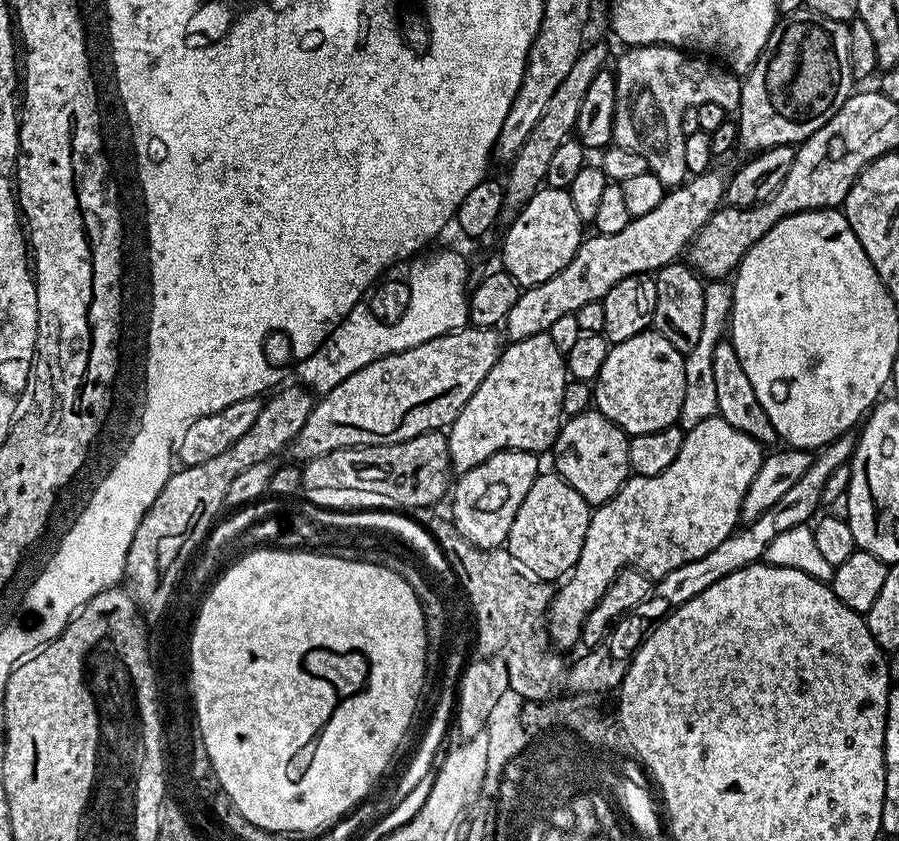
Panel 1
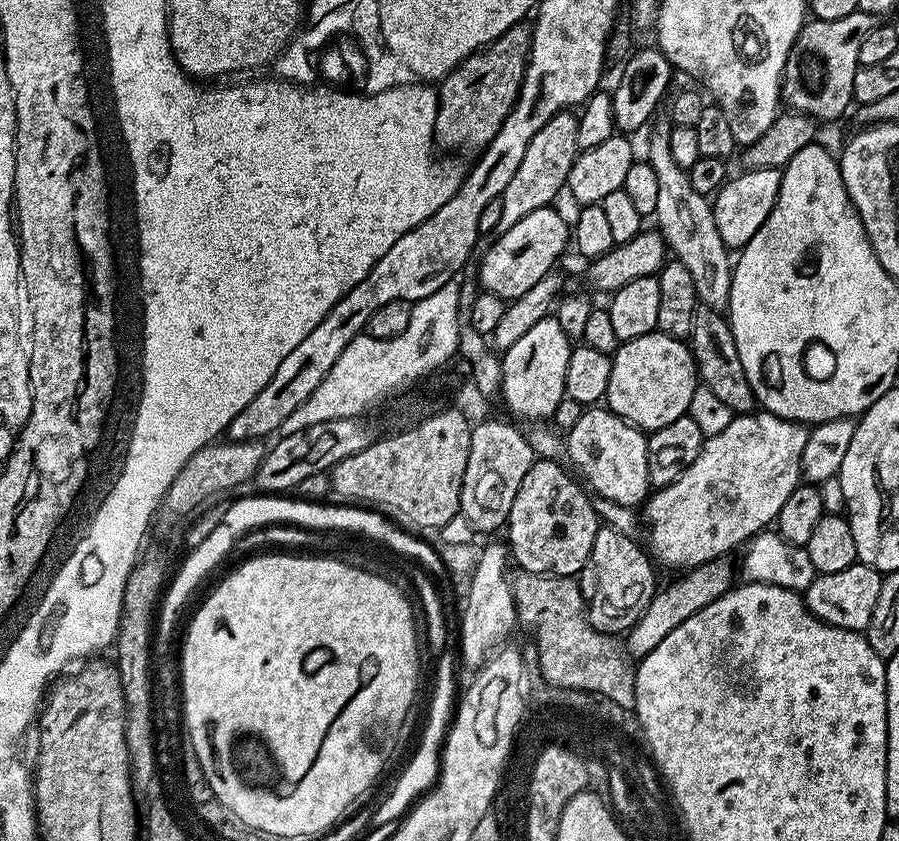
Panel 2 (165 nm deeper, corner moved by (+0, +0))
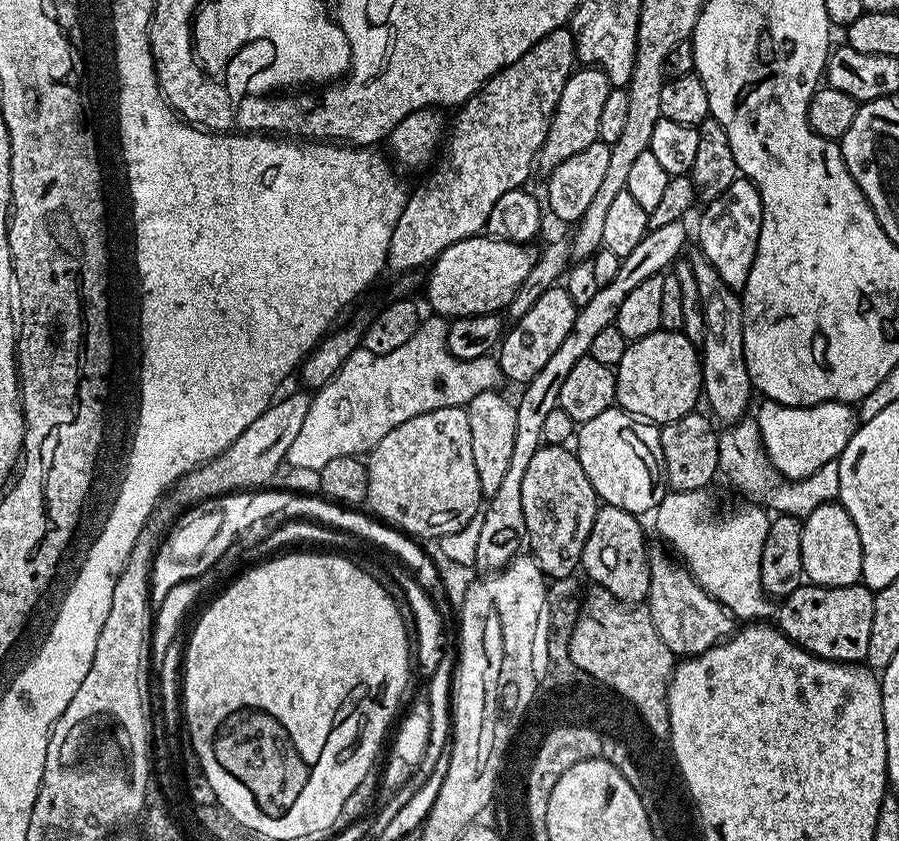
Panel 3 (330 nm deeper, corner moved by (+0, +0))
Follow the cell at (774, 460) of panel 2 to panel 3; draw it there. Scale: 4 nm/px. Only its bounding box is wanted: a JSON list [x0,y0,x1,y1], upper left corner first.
[754,399,858,480]

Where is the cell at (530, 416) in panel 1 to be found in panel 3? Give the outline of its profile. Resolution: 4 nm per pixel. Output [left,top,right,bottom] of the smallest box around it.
[498,286,578,382]

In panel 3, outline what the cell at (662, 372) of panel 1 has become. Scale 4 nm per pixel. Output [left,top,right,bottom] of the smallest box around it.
[616,330,702,426]

